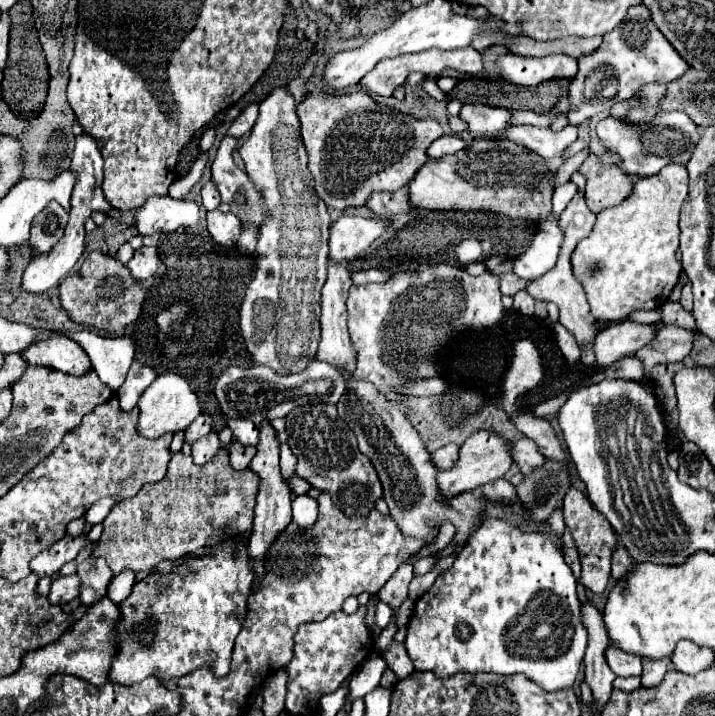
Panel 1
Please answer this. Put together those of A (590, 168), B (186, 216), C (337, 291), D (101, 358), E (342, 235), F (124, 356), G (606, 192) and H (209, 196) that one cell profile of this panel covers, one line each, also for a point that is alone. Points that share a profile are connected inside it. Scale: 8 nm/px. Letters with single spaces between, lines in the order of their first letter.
A G
B
C
D F
E
H

